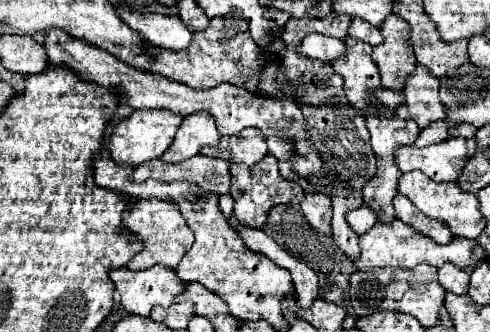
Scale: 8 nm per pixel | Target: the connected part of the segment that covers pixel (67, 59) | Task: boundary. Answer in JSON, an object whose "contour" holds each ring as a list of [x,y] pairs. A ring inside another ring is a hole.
{"contour":[[[51,28],[45,32],[43,46],[45,46],[49,62],[53,66],[71,66],[71,70],[75,70],[79,74],[79,78],[87,78],[87,82],[95,82],[99,86],[125,94],[127,104],[135,110],[165,108],[165,110],[171,110],[173,114],[183,114],[183,116],[189,116],[193,112],[207,112],[215,118],[219,134],[237,134],[239,130],[243,130],[247,126],[255,126],[267,138],[269,154],[273,154],[277,160],[291,162],[299,176],[309,178],[311,174],[321,174],[325,168],[323,160],[319,158],[319,154],[315,154],[311,142],[305,136],[307,128],[305,128],[301,108],[291,98],[283,98],[283,100],[255,98],[255,94],[239,88],[239,86],[231,86],[231,84],[219,84],[209,90],[193,90],[185,84],[171,82],[157,74],[143,74],[143,72],[131,68],[129,64],[121,62],[113,54],[109,54],[101,48],[95,48],[87,42],[75,40],[67,32],[57,30],[57,28]]]}

